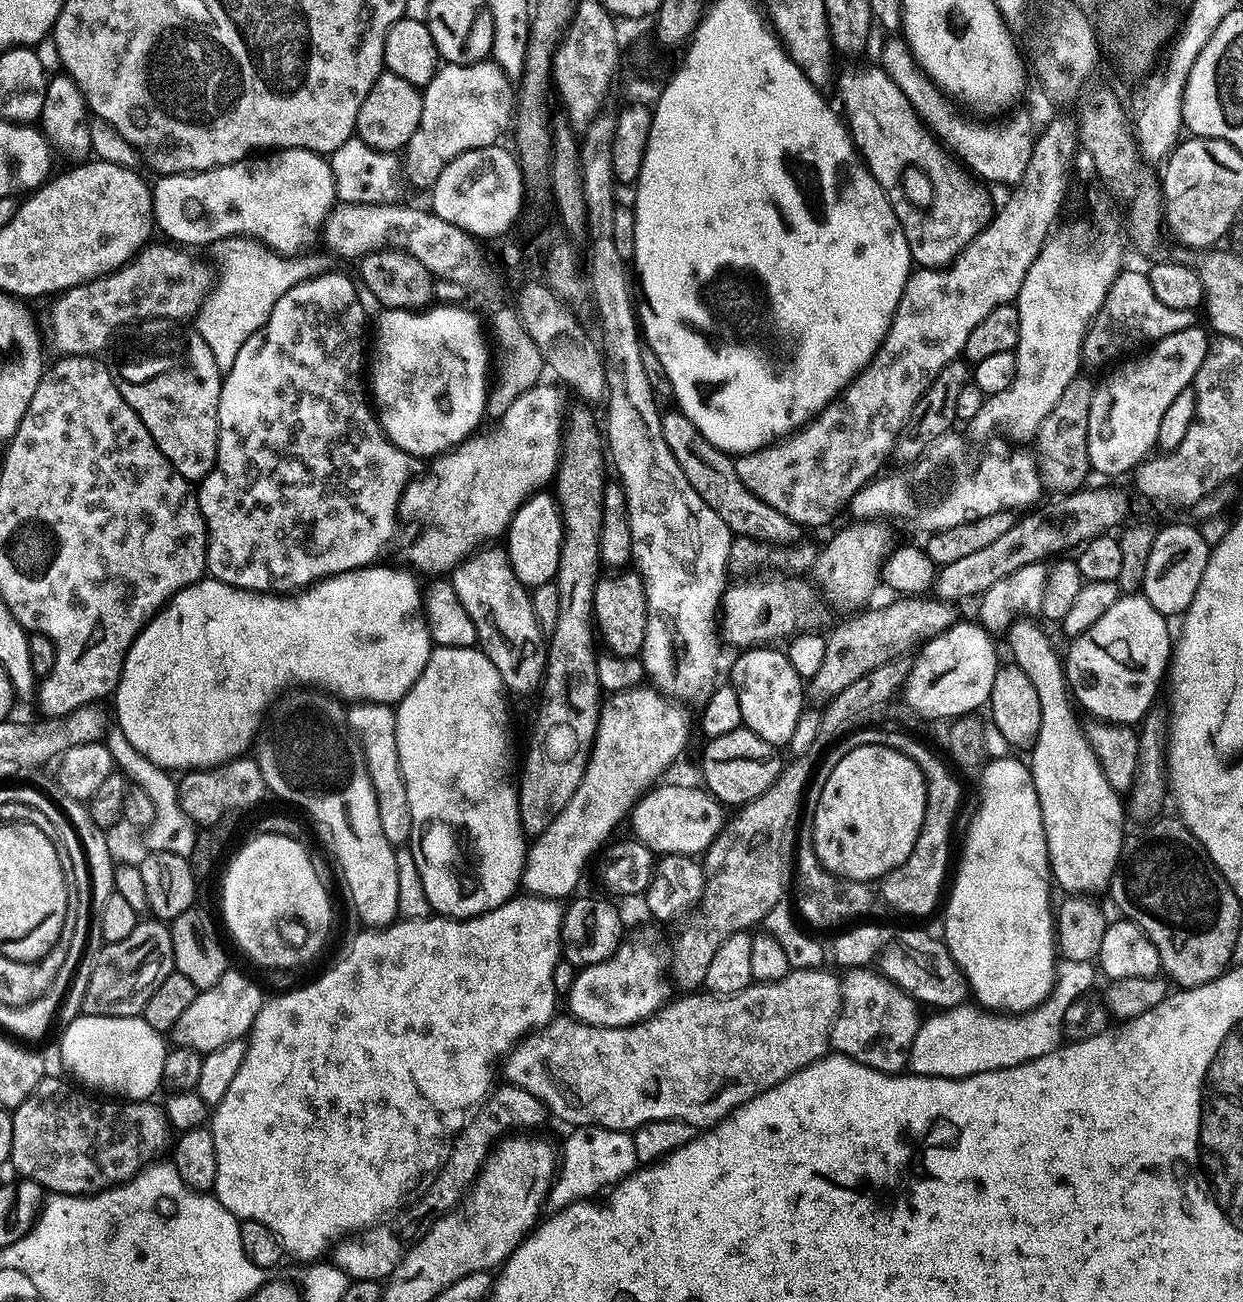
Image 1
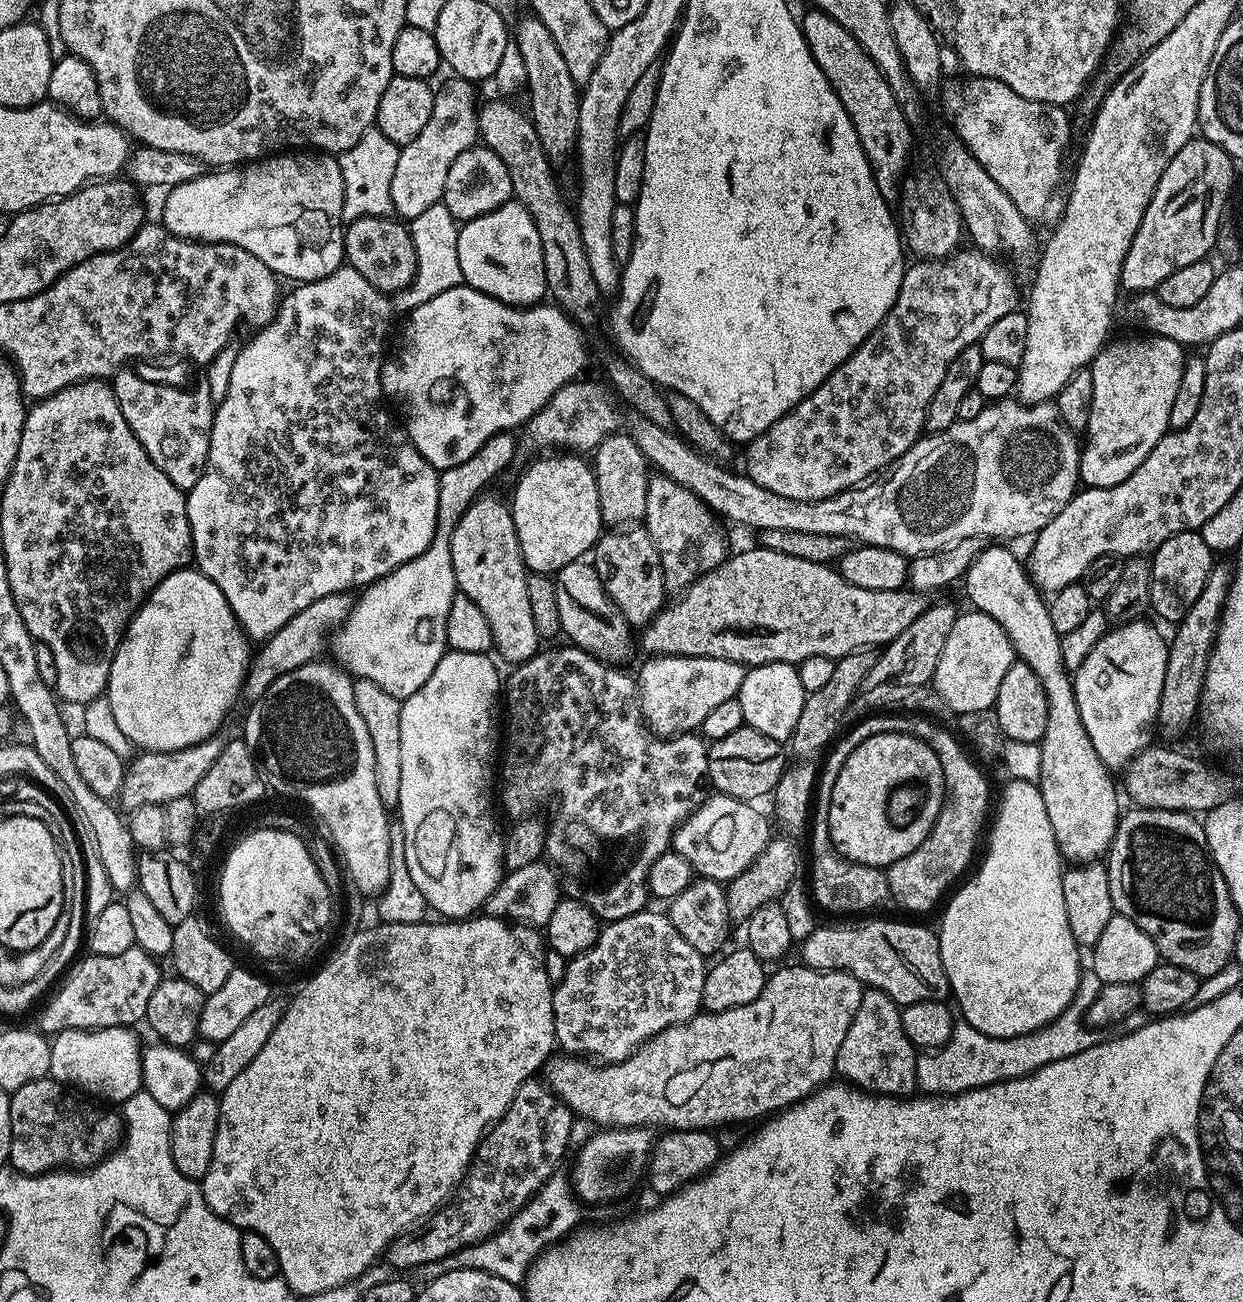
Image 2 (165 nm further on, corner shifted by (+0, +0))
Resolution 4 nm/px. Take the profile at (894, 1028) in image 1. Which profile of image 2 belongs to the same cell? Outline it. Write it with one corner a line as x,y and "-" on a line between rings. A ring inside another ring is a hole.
868,988
865,991
862,1002
854,1014
854,1022
850,1022
850,1030
846,1030
846,1038
842,1038
842,1046
838,1046
836,1072
839,1075
844,1075
841,1077
847,1083
864,1089
868,1082
872,1082
874,1086
880,1086
879,1095
882,1096
908,1098
917,1091
916,1058
918,1048
903,1032
901,1011
901,1005
893,1002
885,992
879,992
877,988
-
880,1044
900,1044
900,1050
898,1050
898,1070
894,1066
892,1070
886,1072
884,1078
874,1078
874,1074
870,1074
870,1068
874,1066
874,1062
878,1062
878,1066
880,1066
880,1062
884,1064
886,1058
880,1056
880,1054
890,1052
890,1050
874,1050

